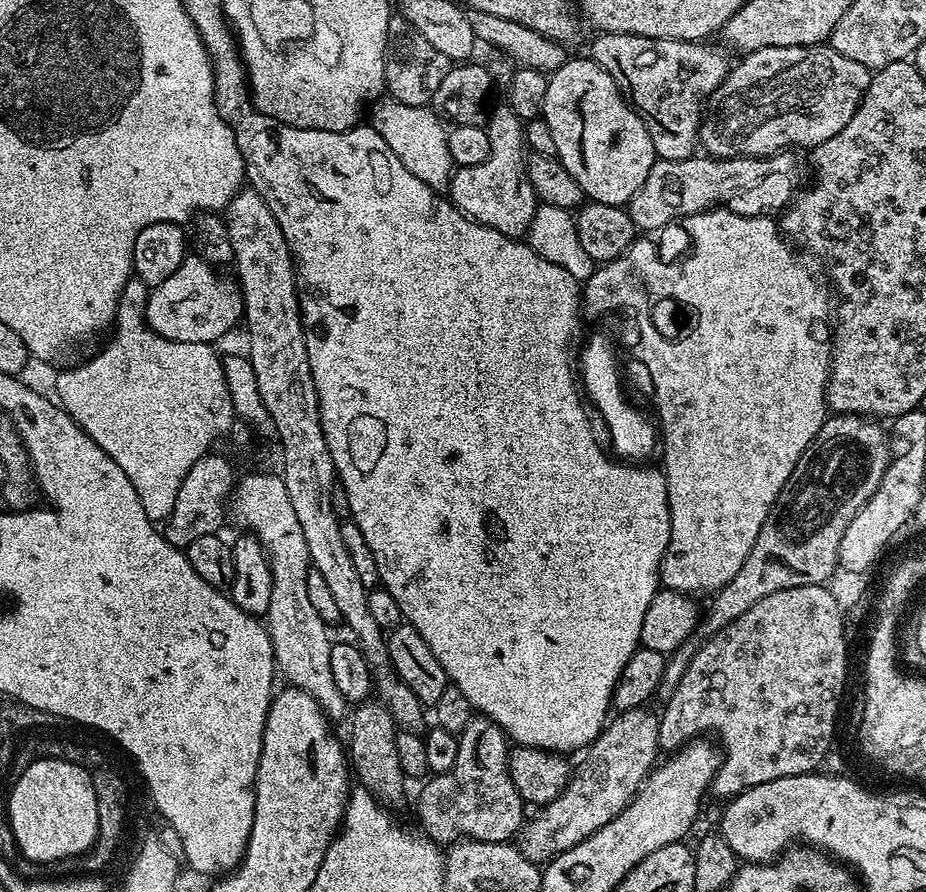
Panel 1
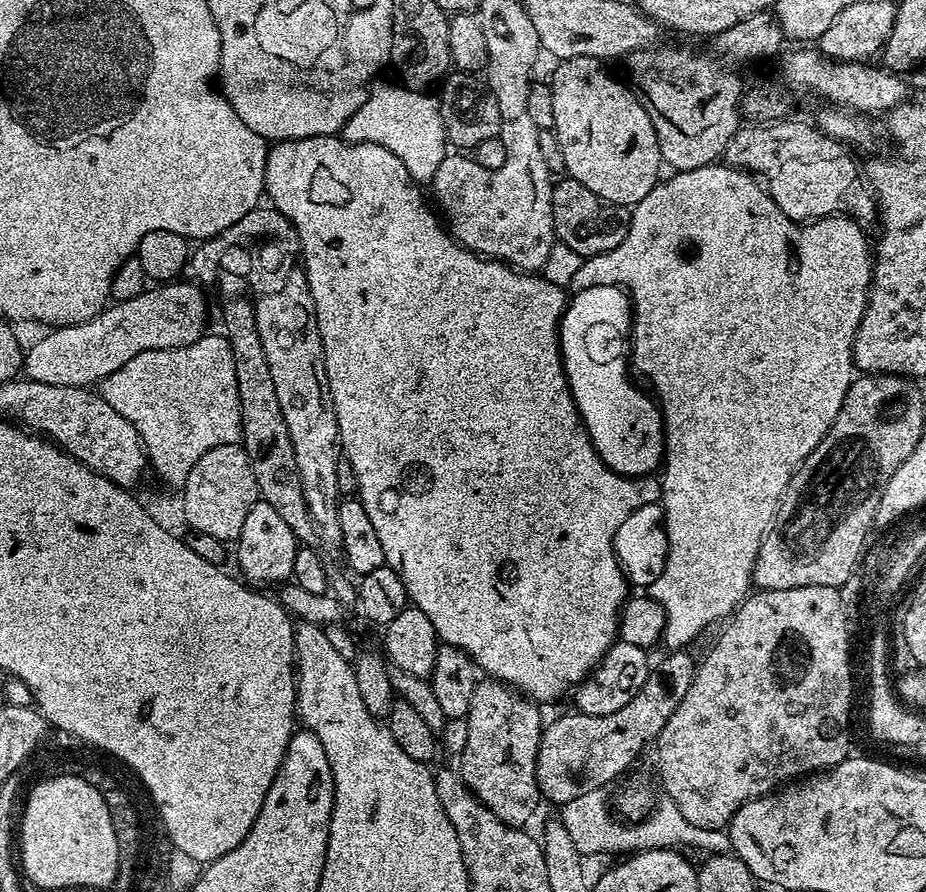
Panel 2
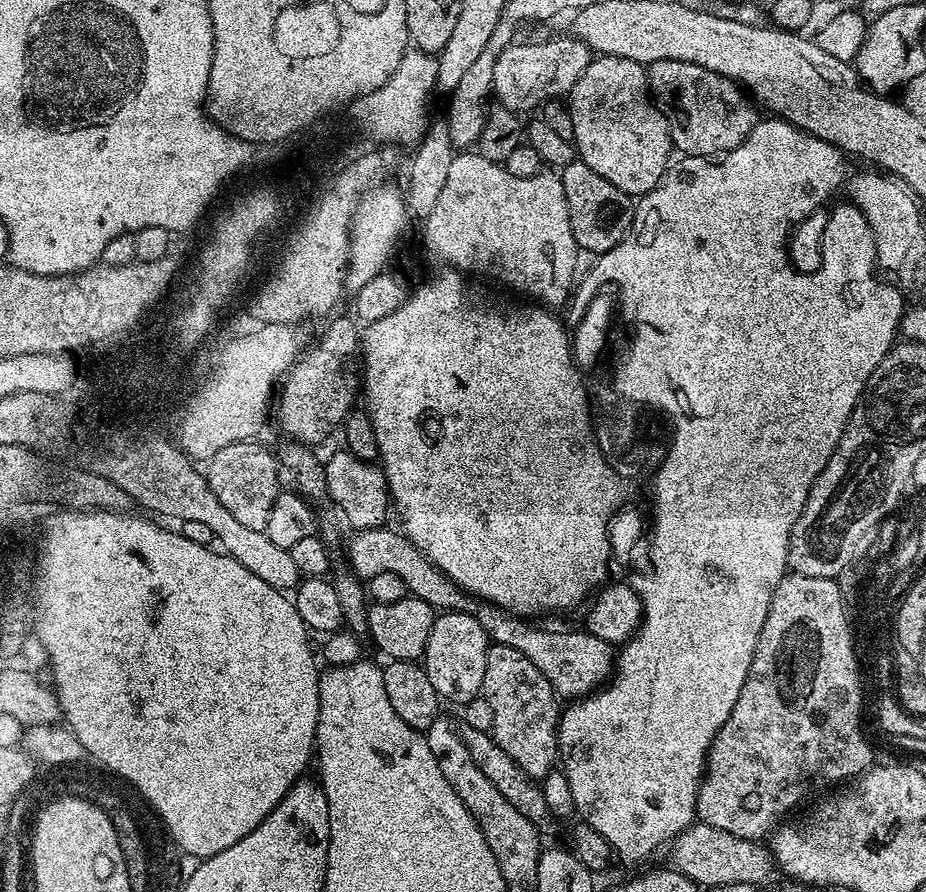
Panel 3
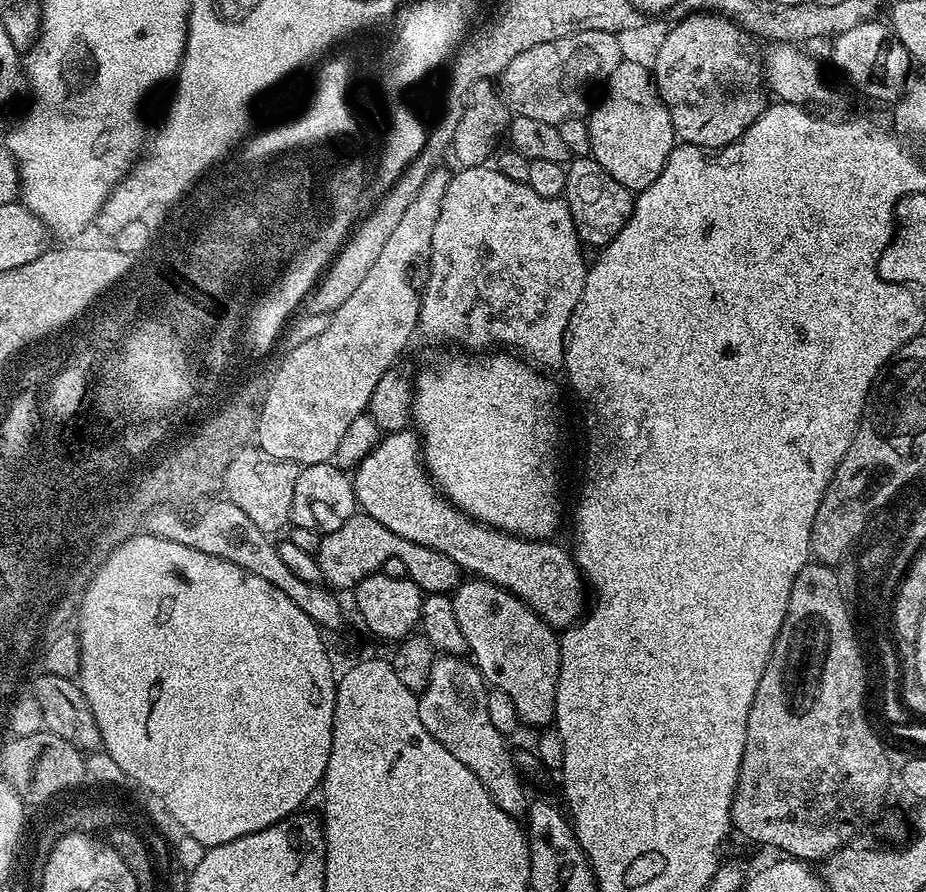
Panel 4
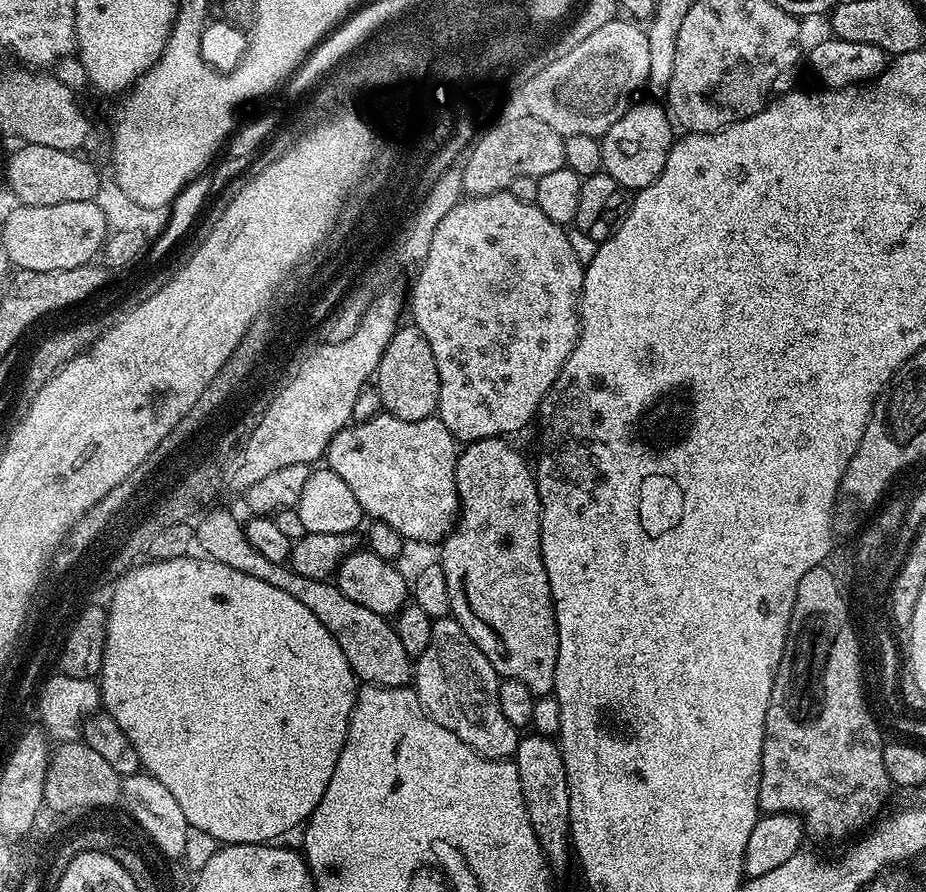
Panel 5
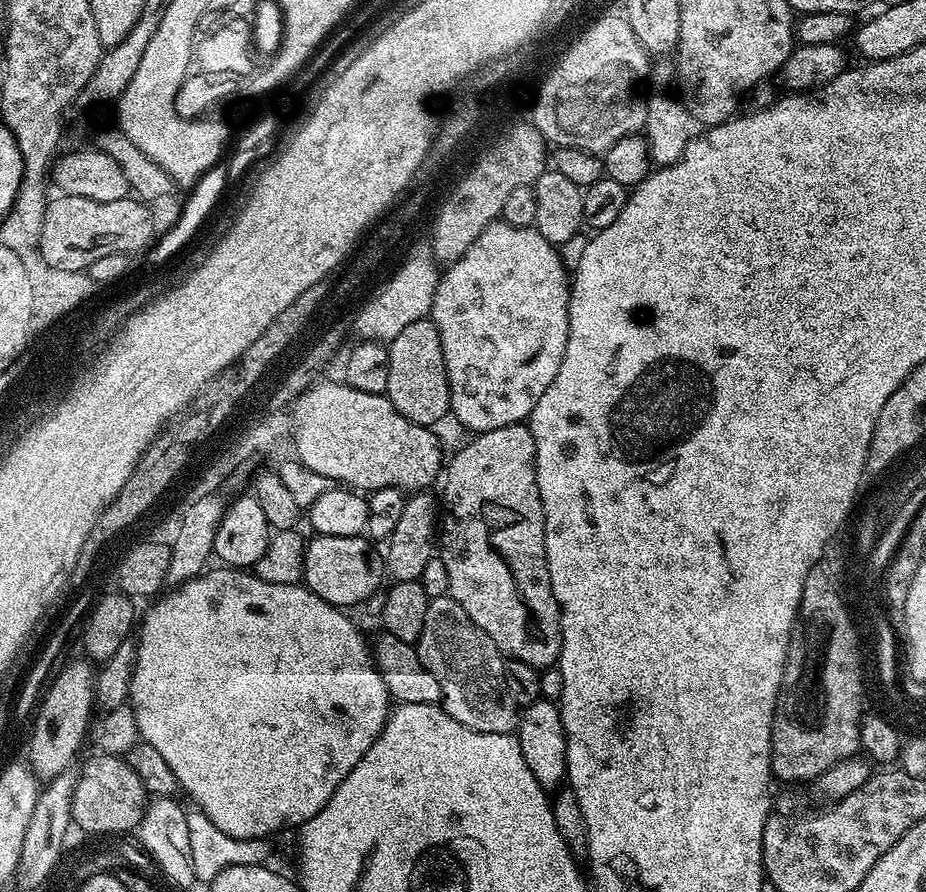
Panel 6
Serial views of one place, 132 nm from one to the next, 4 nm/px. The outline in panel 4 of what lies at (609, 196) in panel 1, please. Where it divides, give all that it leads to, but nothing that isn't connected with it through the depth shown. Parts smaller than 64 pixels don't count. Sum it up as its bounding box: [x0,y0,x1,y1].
[587,58,678,194]

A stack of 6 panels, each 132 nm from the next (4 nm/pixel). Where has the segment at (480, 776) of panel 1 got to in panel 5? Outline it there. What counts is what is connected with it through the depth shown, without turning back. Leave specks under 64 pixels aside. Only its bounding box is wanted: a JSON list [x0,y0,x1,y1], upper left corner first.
[438,436,558,697]

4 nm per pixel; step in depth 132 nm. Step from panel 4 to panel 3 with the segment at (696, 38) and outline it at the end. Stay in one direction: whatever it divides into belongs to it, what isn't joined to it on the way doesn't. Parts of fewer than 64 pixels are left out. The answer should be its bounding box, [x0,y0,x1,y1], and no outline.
[646,60,758,158]

